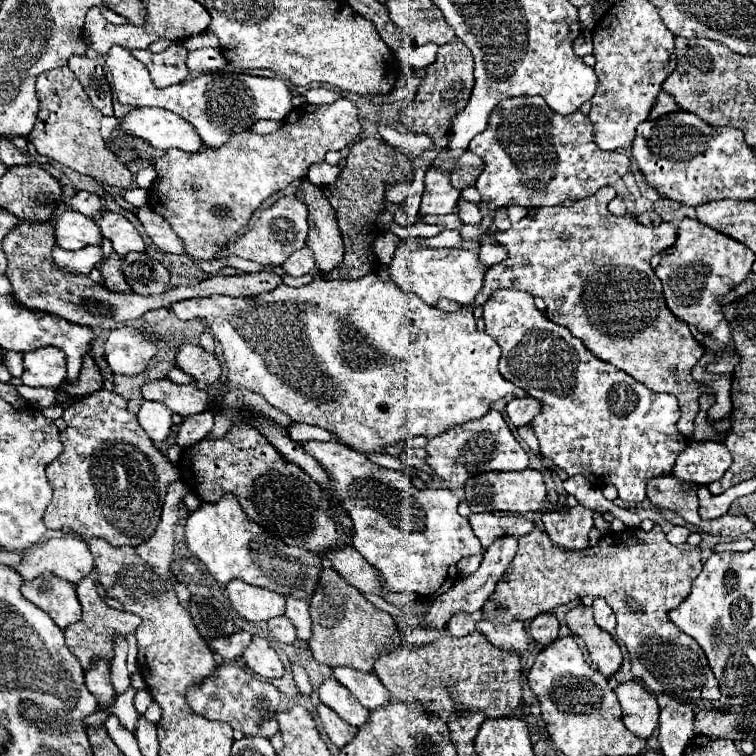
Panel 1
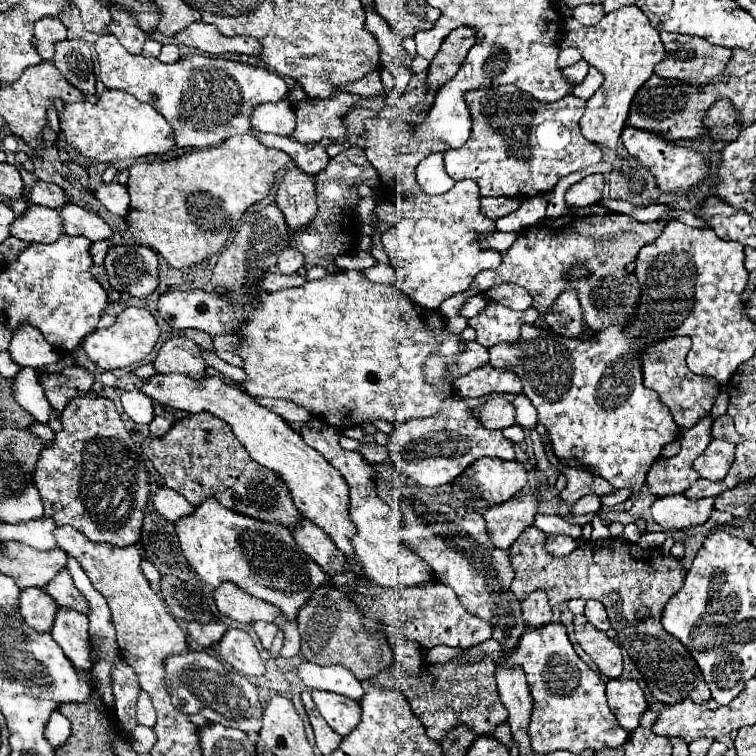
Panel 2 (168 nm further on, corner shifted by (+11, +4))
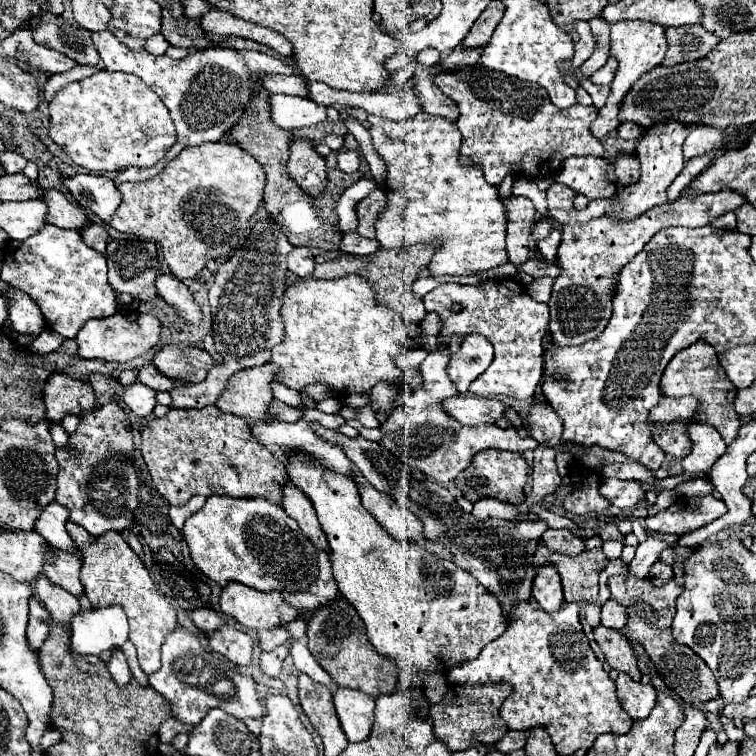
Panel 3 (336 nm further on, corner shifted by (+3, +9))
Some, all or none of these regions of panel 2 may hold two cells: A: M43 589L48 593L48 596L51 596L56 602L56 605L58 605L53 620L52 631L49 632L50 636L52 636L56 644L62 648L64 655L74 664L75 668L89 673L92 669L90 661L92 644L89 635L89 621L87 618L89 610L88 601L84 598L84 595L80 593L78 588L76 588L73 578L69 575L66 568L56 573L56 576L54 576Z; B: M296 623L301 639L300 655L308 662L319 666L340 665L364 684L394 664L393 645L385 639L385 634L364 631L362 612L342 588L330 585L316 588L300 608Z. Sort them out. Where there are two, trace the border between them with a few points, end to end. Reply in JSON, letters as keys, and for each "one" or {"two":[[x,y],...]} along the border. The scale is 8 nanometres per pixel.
{"A":{"two":[[58,606],[69,607],[86,614]]},"B":"one"}

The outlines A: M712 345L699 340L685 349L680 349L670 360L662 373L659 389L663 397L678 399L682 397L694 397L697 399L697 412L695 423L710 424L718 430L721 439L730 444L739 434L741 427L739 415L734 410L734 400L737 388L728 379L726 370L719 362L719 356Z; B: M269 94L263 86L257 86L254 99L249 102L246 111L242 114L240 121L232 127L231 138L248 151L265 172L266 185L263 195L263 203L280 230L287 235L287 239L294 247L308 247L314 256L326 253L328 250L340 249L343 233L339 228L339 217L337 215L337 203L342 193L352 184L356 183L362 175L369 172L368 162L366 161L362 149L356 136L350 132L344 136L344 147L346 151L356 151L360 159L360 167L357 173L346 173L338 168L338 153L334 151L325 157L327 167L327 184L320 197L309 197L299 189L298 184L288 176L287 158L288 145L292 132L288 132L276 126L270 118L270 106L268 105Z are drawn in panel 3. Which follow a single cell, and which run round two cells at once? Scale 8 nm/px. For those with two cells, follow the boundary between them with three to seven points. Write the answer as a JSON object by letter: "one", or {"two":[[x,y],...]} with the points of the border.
{"A":"one","B":"one"}

